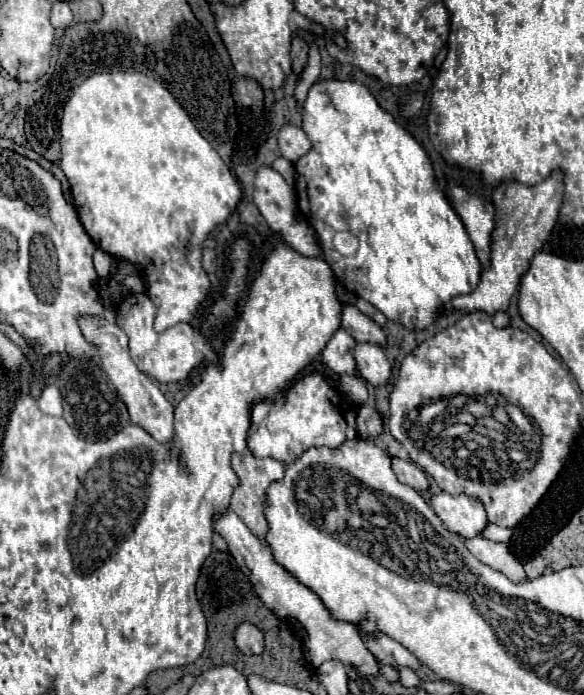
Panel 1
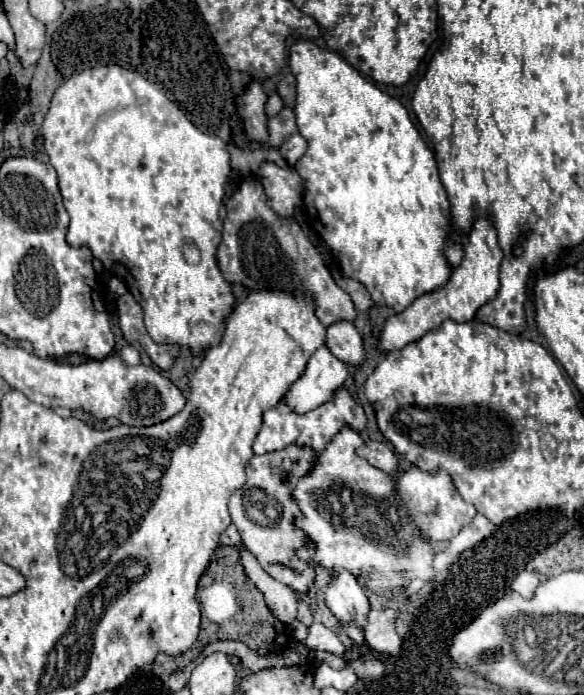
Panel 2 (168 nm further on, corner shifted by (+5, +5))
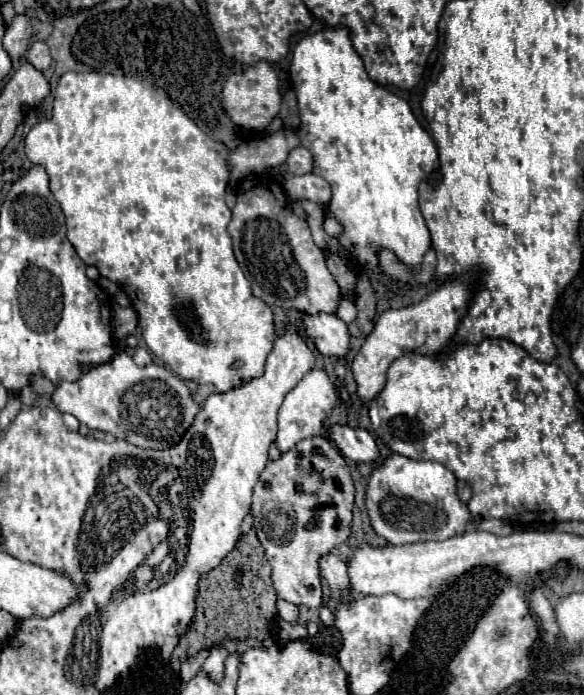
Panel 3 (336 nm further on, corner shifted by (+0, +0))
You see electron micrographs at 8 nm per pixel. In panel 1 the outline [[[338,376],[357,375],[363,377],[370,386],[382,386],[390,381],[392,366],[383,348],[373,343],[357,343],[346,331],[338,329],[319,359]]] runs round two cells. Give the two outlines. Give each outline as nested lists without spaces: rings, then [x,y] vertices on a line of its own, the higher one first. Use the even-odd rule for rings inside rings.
[[[338,329],[323,349],[319,359],[319,363],[322,361],[320,365],[338,376],[357,375],[356,361],[354,361],[353,355],[356,343],[346,331]]]
[[[356,343],[353,348],[357,374],[370,386],[382,386],[390,381],[392,366],[383,348],[373,343]]]

